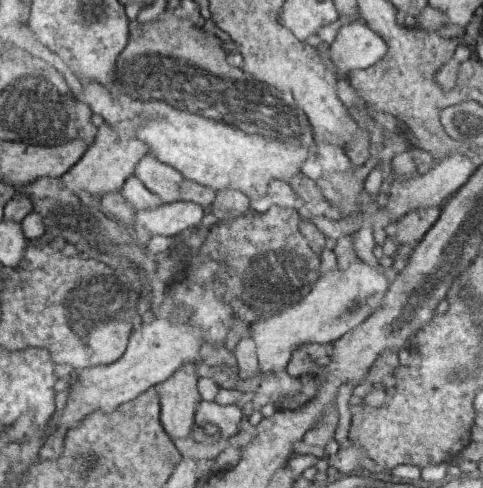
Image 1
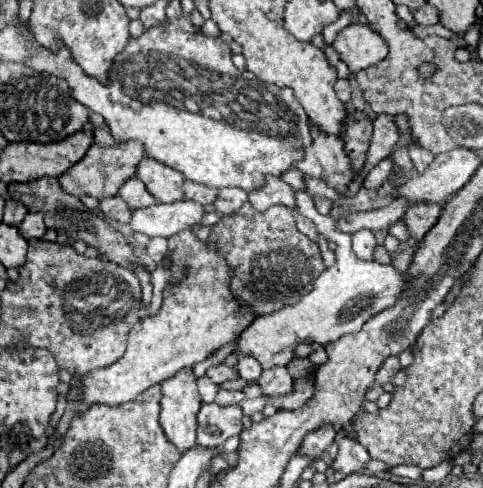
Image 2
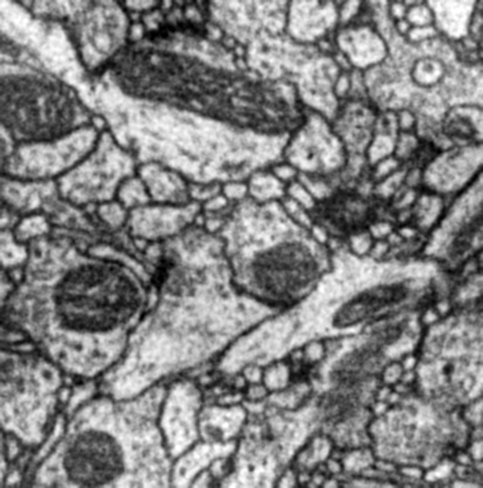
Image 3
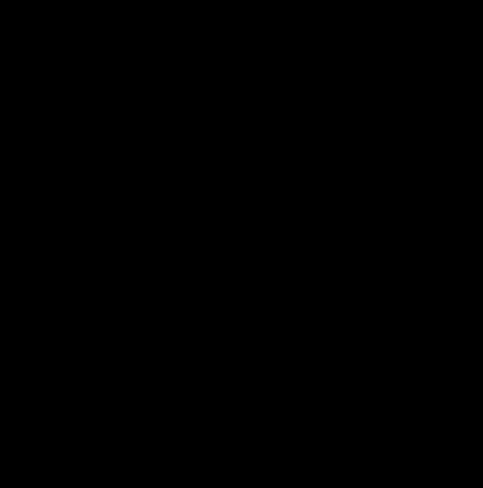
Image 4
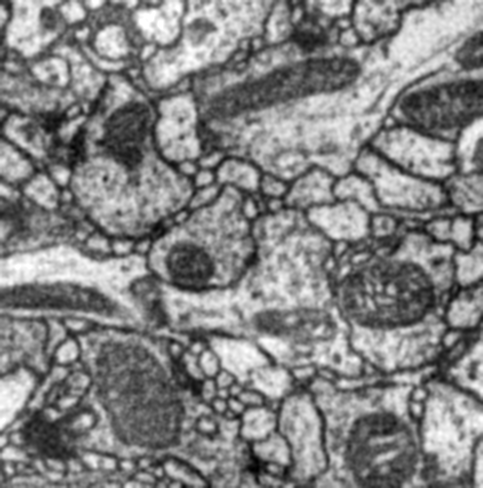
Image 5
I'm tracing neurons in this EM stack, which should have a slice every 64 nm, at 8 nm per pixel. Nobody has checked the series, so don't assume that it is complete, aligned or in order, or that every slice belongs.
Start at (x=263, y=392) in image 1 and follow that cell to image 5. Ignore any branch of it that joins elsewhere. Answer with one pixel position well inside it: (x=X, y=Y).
(x=207, y=362)

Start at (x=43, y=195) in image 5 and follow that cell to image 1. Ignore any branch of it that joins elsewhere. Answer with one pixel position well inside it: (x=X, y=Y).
(x=411, y=229)

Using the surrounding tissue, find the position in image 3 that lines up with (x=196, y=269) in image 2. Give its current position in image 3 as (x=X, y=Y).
(x=196, y=269)

